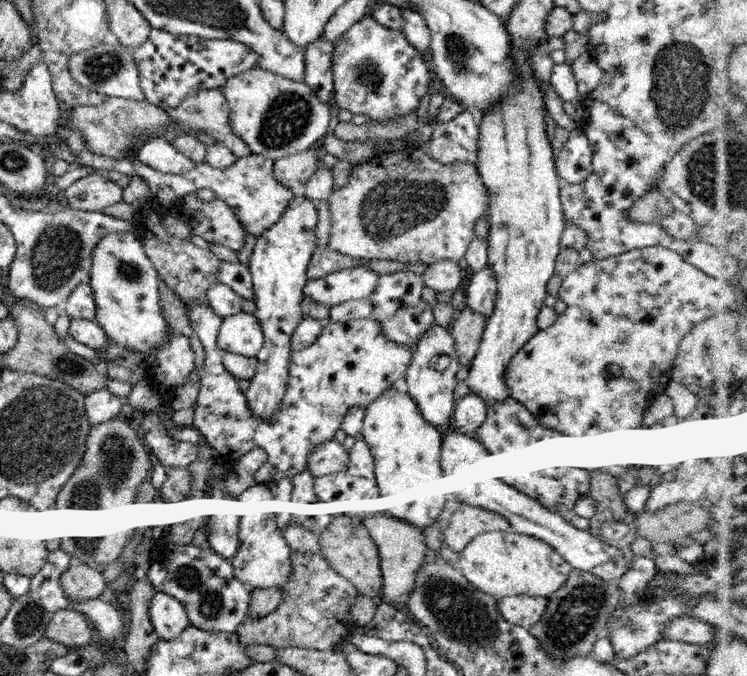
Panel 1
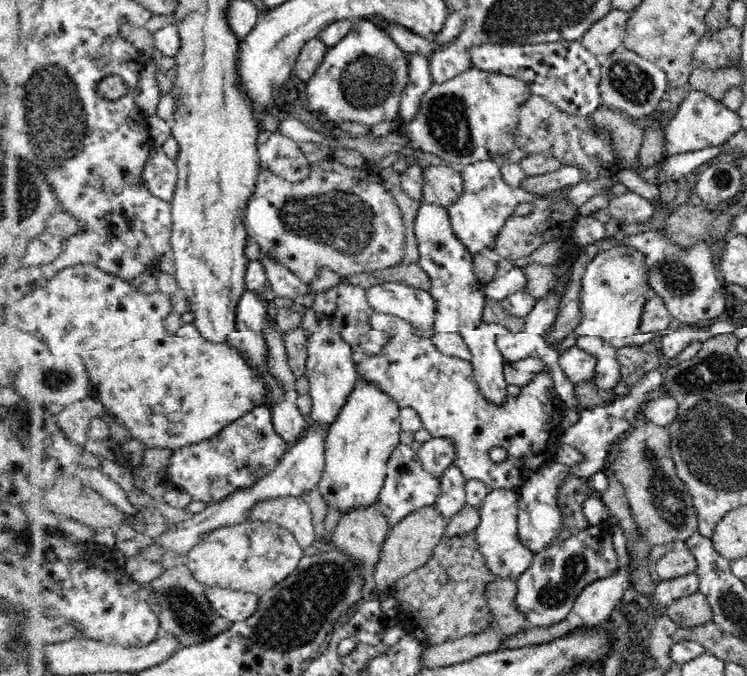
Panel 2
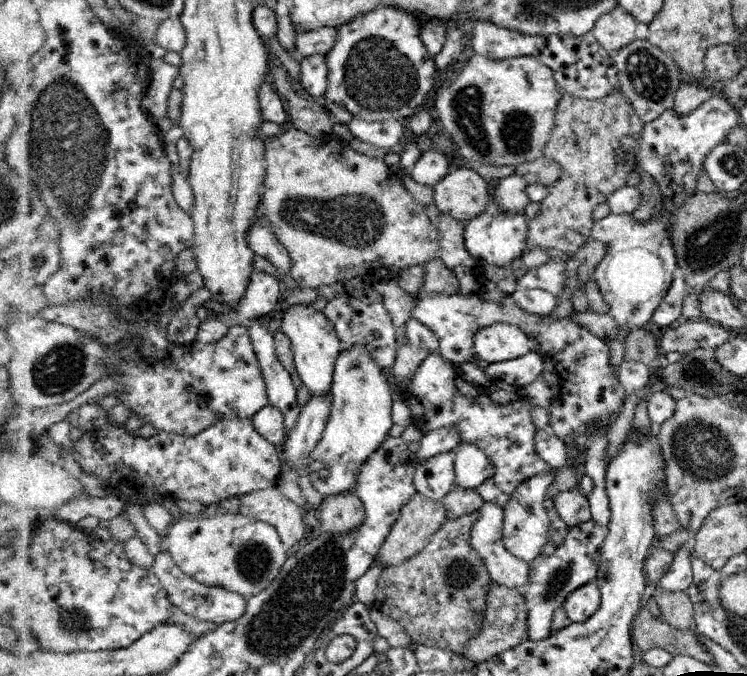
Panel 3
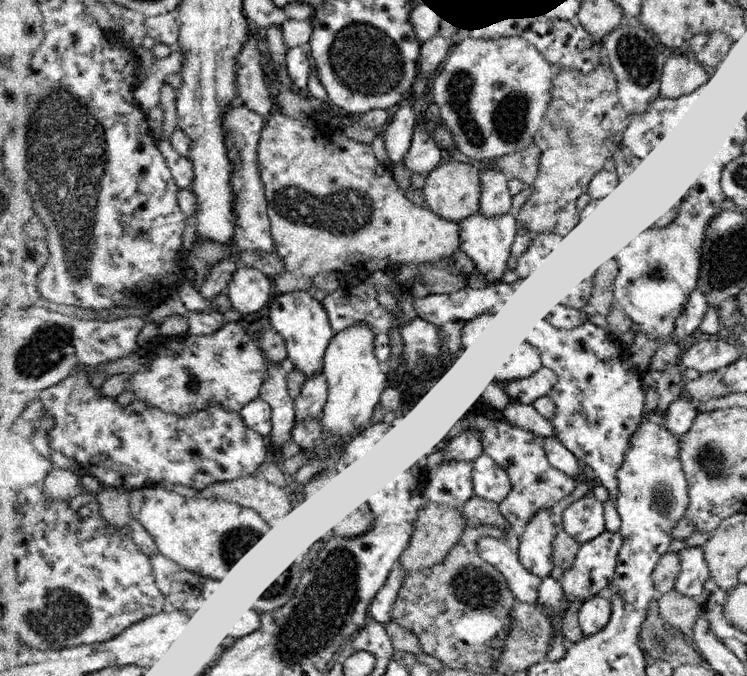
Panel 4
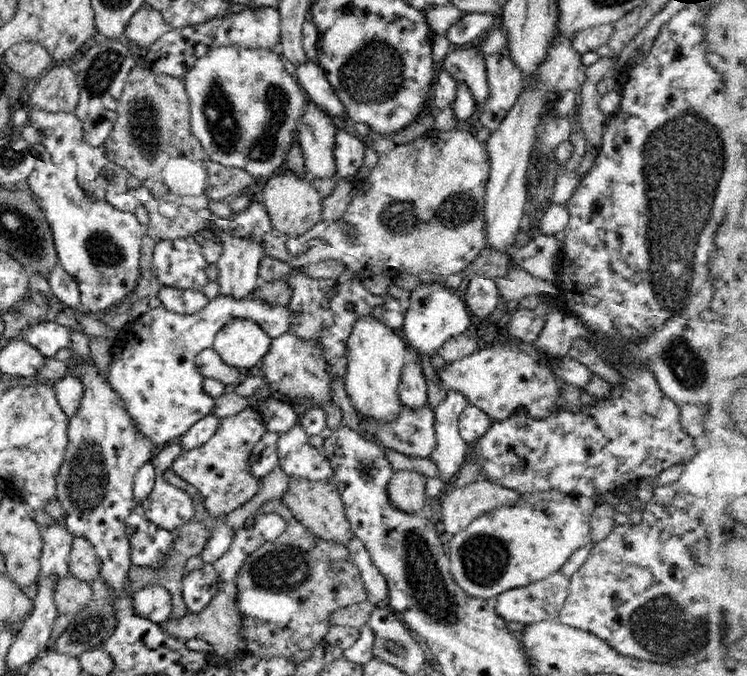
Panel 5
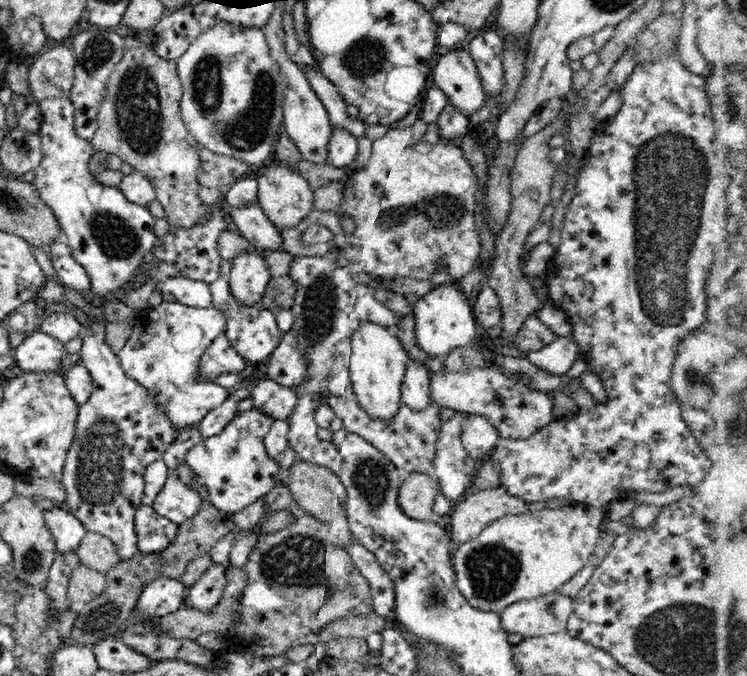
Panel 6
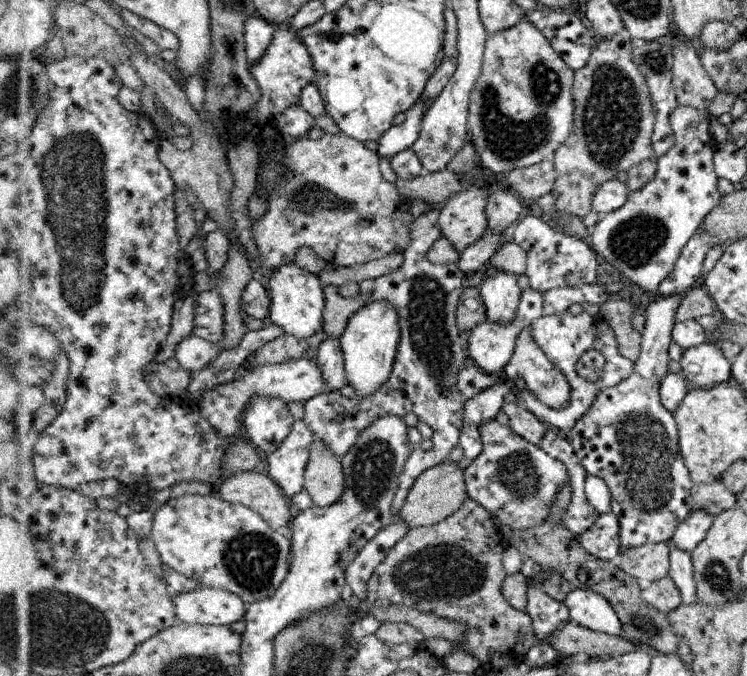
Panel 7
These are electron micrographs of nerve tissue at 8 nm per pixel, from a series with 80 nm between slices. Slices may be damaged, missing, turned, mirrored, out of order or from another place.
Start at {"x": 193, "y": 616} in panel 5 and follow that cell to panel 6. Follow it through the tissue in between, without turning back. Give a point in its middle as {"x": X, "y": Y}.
{"x": 185, "y": 623}

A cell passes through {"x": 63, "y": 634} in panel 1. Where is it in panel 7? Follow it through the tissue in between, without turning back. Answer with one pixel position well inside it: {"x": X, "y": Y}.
{"x": 663, "y": 595}

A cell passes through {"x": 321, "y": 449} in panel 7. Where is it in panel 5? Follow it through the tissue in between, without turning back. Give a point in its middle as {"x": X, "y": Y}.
{"x": 405, "y": 490}

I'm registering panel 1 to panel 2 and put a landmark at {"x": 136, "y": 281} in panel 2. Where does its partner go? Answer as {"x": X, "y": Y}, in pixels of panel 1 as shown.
{"x": 595, "y": 265}

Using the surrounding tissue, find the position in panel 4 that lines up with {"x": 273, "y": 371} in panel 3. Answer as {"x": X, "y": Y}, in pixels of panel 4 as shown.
{"x": 266, "y": 364}

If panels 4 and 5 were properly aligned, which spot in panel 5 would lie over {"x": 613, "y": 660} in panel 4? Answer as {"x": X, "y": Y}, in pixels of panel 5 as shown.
{"x": 136, "y": 646}

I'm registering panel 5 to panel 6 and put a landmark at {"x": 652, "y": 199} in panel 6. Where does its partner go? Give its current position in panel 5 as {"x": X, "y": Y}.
{"x": 663, "y": 191}

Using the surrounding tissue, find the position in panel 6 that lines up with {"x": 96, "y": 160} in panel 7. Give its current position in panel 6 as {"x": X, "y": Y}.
{"x": 648, "y": 171}

